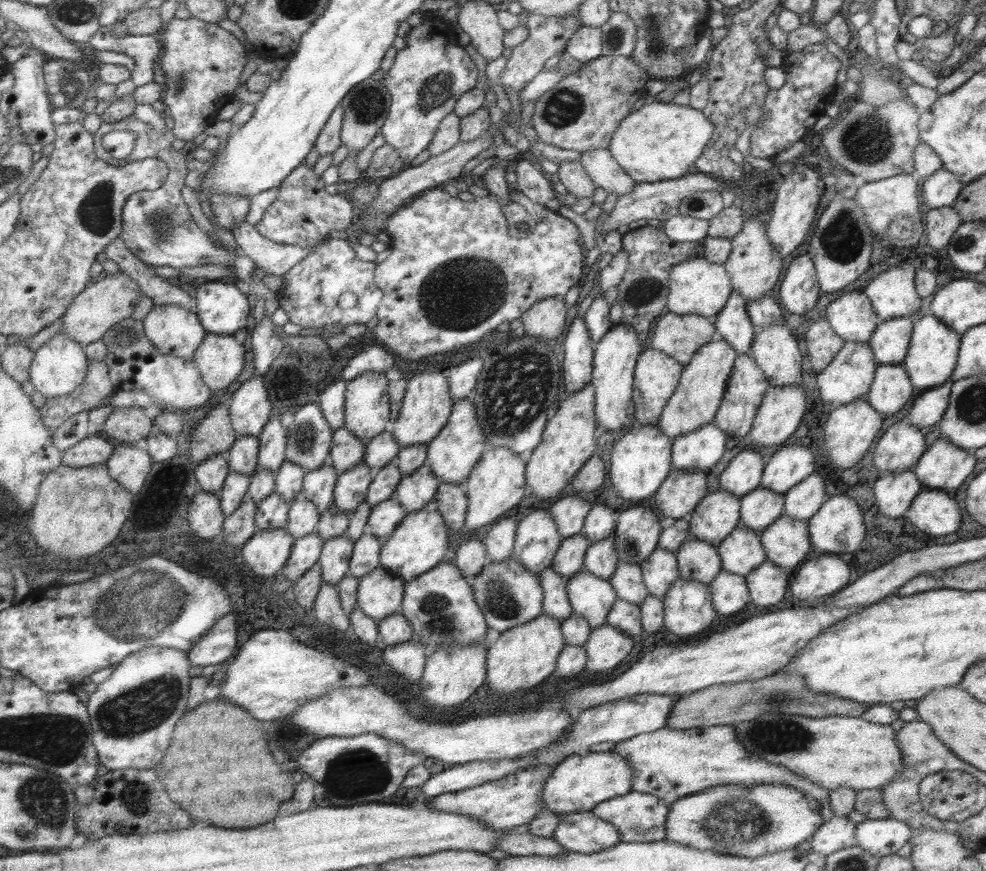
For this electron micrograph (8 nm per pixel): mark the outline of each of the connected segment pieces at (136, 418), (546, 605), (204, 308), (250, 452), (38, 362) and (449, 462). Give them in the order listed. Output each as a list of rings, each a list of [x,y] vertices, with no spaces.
[[[137,406],[114,408],[100,429],[104,437],[115,439],[120,444],[132,444],[140,439],[146,440],[151,431],[152,411]]]
[[[552,565],[541,569],[538,579],[542,588],[542,612],[559,622],[564,621],[574,612],[566,593],[568,580],[554,571]]]
[[[201,281],[196,284],[196,313],[201,326],[206,332],[233,335],[245,326],[245,318],[249,316],[247,294],[238,290],[234,283],[227,284],[214,281]]]
[[[237,436],[229,450],[223,452],[229,469],[251,476],[257,468],[258,441],[253,436]]]
[[[57,331],[34,351],[29,366],[29,380],[35,392],[41,393],[46,399],[67,396],[75,387],[81,386],[87,374],[88,360],[83,346],[63,331]]]
[[[468,398],[457,400],[452,405],[450,415],[439,434],[427,443],[425,464],[430,471],[438,478],[439,482],[458,485],[467,478],[473,465],[479,460],[481,453],[487,448],[485,436],[479,428],[475,415],[475,408]]]

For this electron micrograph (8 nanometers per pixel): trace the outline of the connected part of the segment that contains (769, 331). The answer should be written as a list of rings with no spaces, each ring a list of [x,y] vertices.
[[[785,322],[763,325],[756,330],[748,350],[771,386],[799,386],[801,354],[795,335]]]

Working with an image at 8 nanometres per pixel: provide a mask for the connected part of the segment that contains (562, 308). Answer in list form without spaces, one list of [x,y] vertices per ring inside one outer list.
[[[561,295],[543,297],[534,302],[520,316],[525,334],[535,338],[545,338],[545,340],[559,336],[559,332],[565,326],[568,307]]]

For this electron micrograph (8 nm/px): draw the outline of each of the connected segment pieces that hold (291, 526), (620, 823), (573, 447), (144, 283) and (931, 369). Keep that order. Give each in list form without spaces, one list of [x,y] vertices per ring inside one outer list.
[[[299,495],[288,505],[287,524],[284,529],[294,538],[301,538],[309,533],[315,533],[320,512],[310,500]]]
[[[629,791],[623,796],[597,803],[590,811],[597,818],[611,823],[617,829],[621,842],[645,844],[664,840],[668,805],[649,793]]]
[[[590,383],[577,392],[561,396],[563,402],[559,404],[559,408],[555,407],[554,414],[545,423],[541,441],[535,446],[525,465],[528,496],[537,496],[539,500],[547,500],[547,496],[555,496],[553,500],[559,498],[559,494],[565,492],[565,484],[593,454],[599,434],[594,415],[594,397]]]
[[[121,237],[114,238],[104,248],[105,258],[117,264],[118,271],[124,272],[134,280],[143,295],[150,298],[154,304],[170,304],[193,308],[191,297],[179,287],[167,282],[167,279],[157,275],[150,264],[139,260],[122,241]]]
[[[923,315],[914,319],[912,335],[902,366],[915,388],[933,388],[945,383],[951,377],[957,363],[960,334],[943,324],[936,316]]]

